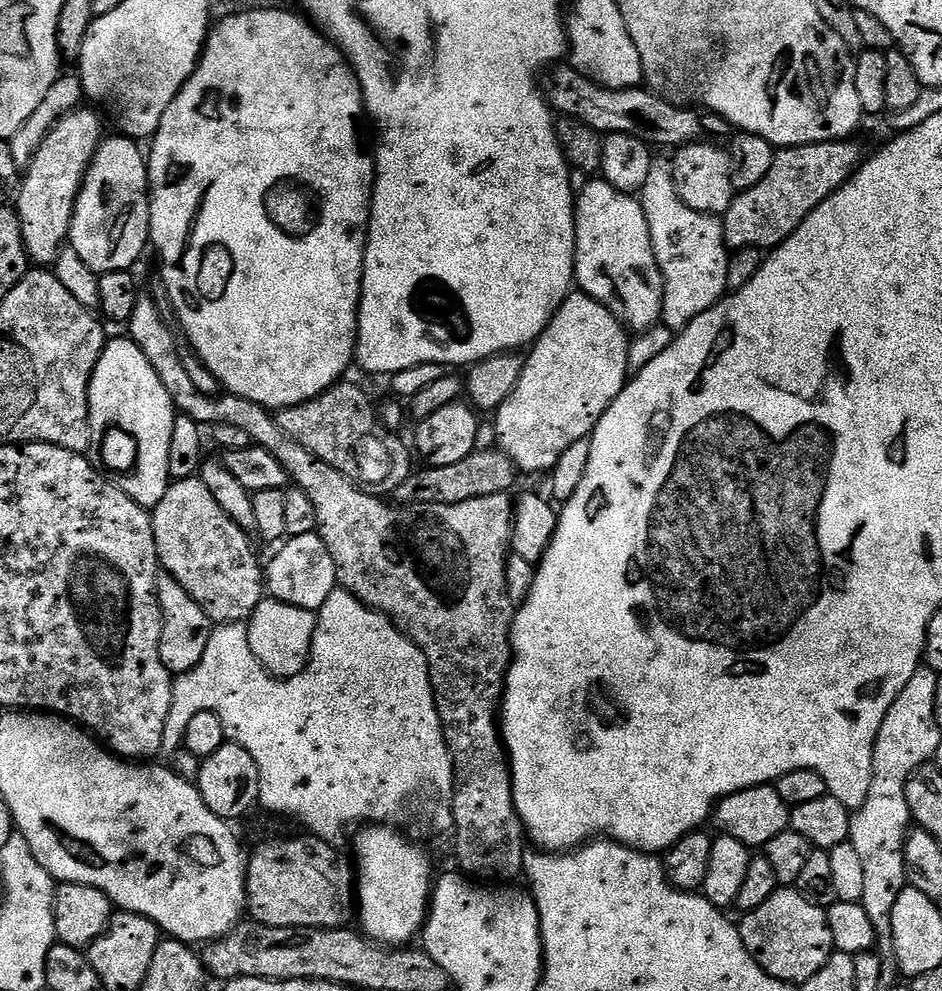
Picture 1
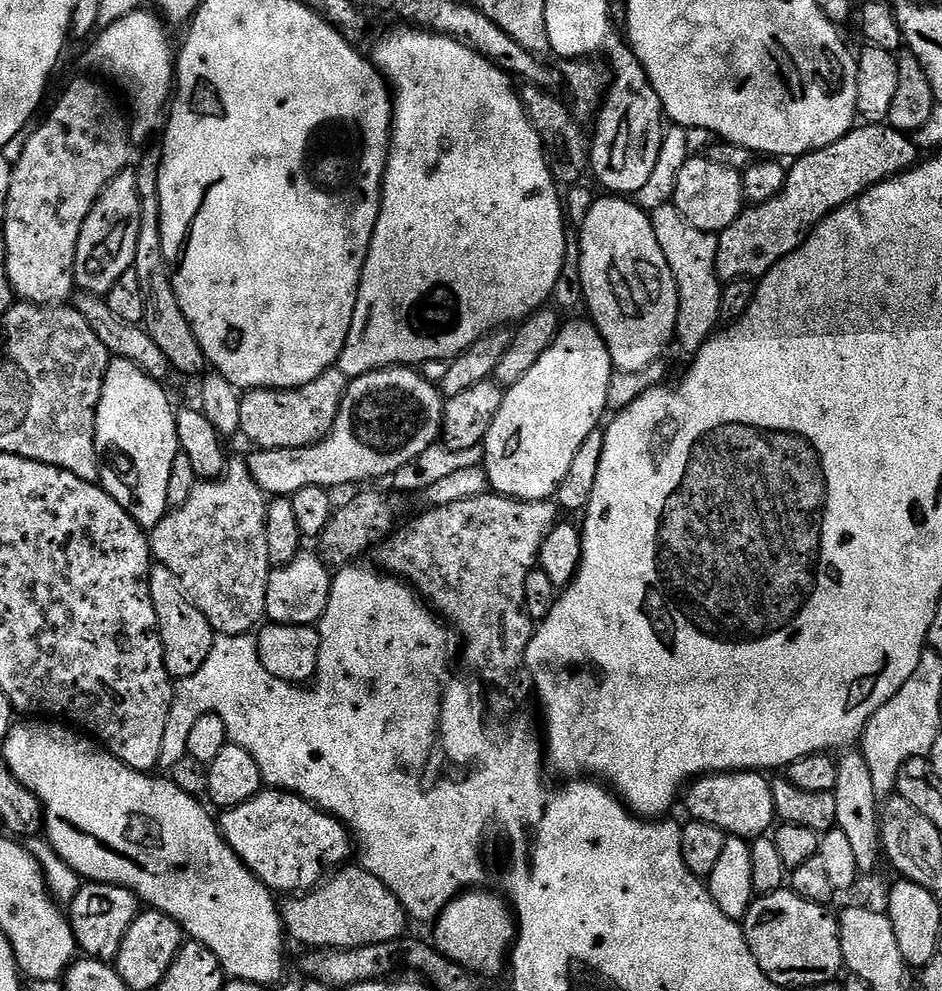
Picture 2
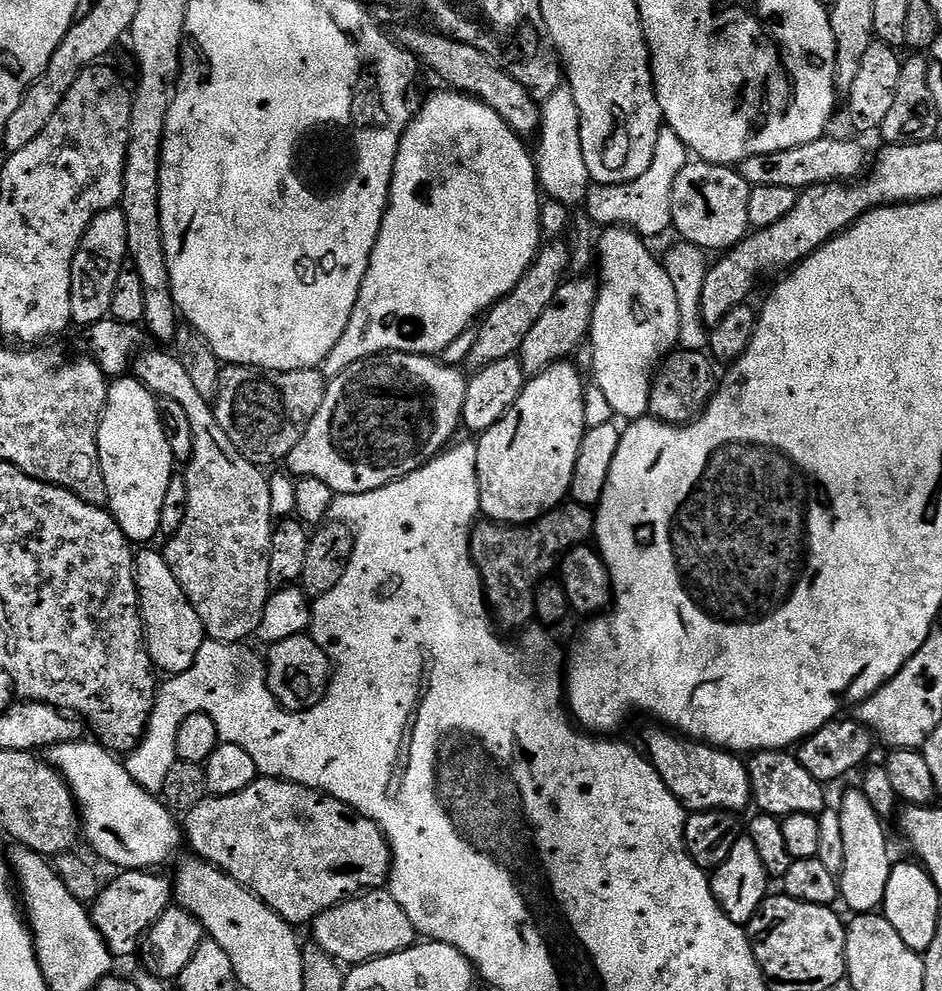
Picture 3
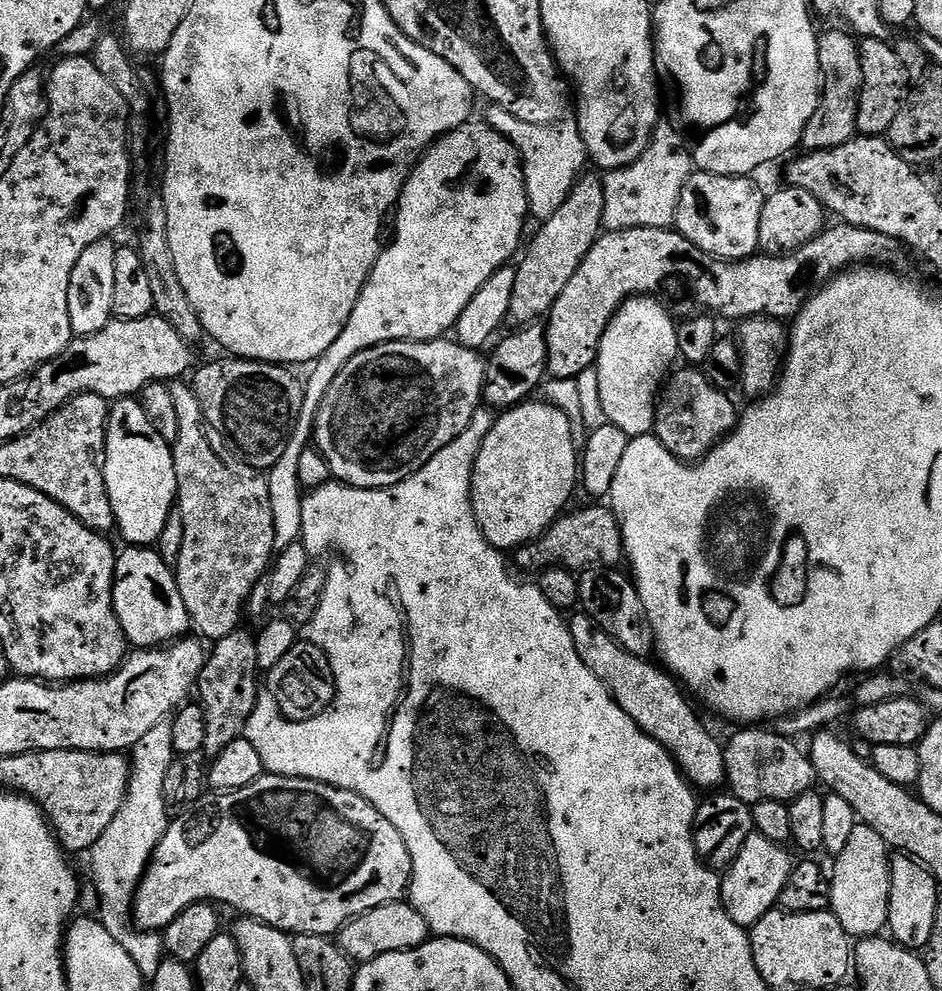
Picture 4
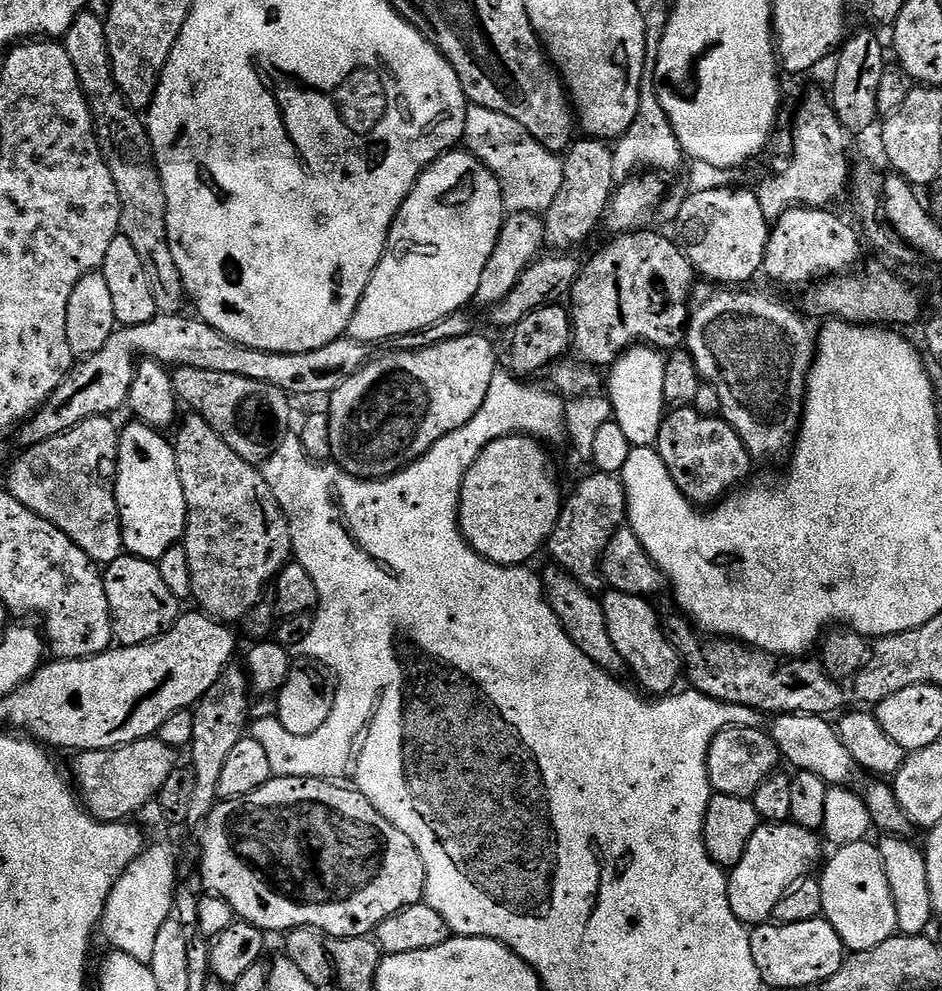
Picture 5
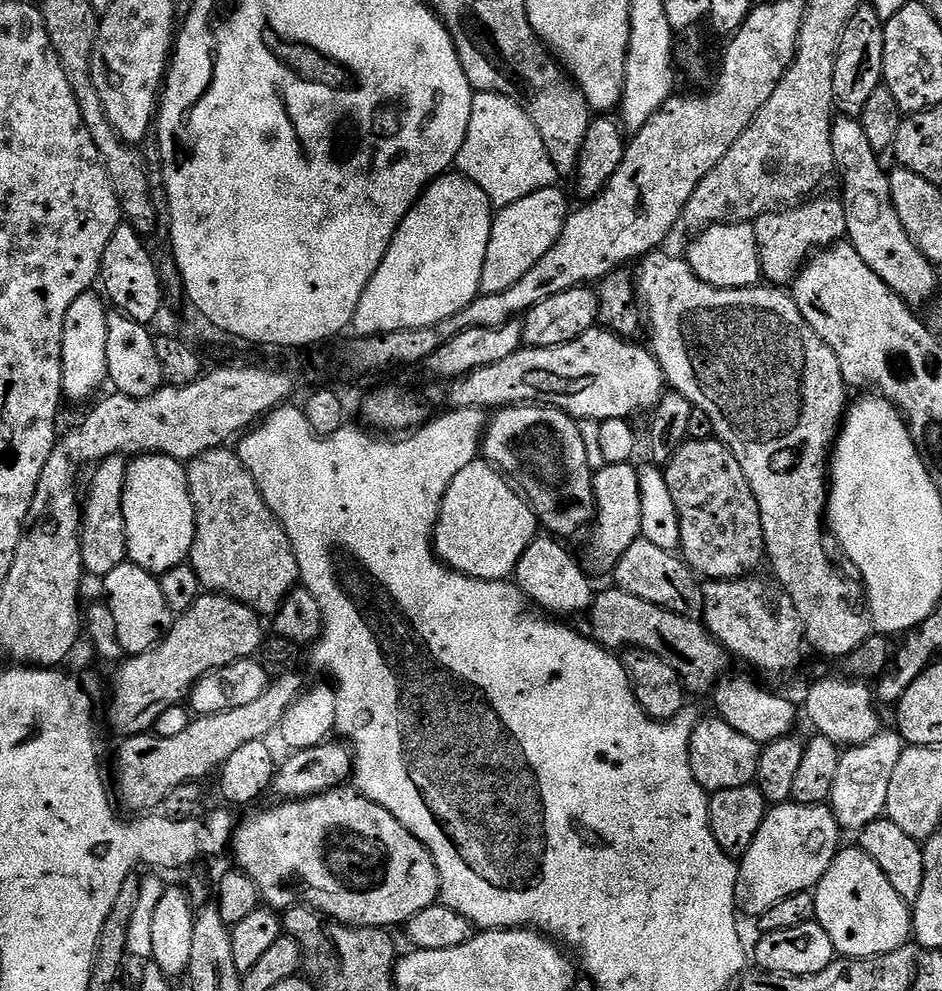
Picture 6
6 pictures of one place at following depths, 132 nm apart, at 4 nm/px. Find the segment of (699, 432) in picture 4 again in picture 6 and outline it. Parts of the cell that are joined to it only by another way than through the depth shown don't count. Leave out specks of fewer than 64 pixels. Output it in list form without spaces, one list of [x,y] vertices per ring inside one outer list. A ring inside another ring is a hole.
[[[715,438],[710,440],[687,439],[684,441],[684,445],[674,454],[672,461],[663,469],[663,474],[666,486],[670,490],[670,498],[676,507],[676,517],[678,518],[678,526],[680,527],[679,551],[682,553],[687,564],[692,567],[697,577],[703,578],[705,581],[740,580],[744,577],[751,577],[755,573],[755,568],[760,563],[763,565],[766,560],[762,514],[760,513],[760,507],[756,501],[754,490],[750,490],[750,482],[746,478],[746,474],[742,474],[742,466],[738,462],[738,458],[734,458],[734,454],[728,449],[727,444]]]

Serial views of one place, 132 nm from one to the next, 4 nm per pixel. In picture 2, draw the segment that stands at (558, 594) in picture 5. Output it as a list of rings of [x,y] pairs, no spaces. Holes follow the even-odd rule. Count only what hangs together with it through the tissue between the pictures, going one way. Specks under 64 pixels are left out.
[[[760,770],[718,772],[701,776],[687,785],[682,804],[688,807],[687,815],[691,819],[718,826],[718,830],[728,836],[741,836],[743,840],[751,841],[757,836],[765,835],[773,827],[772,820],[777,819],[772,780],[764,776],[767,775]]]

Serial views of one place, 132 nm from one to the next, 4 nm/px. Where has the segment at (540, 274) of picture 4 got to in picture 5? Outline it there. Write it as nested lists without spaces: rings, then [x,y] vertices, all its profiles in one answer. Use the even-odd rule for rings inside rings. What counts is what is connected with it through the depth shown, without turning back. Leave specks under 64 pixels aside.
[[[577,139],[563,157],[562,186],[554,202],[550,202],[548,211],[542,216],[544,242],[552,250],[572,250],[575,244],[588,239],[596,227],[599,229],[618,184],[614,178],[613,145],[606,140],[583,139]]]

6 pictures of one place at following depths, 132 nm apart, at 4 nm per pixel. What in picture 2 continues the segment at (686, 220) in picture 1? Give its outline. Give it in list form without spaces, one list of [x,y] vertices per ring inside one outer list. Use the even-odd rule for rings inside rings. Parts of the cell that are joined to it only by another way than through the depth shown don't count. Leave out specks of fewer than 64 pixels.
[[[669,202],[661,208],[653,208],[650,215],[654,226],[654,238],[658,238],[662,254],[666,254],[666,262],[674,274],[678,290],[678,322],[674,340],[677,345],[680,343],[682,351],[694,354],[712,337],[721,323],[722,281],[716,274],[718,242],[713,233],[698,230],[698,226],[690,226],[690,222],[686,222],[686,218],[682,218],[682,214],[676,209],[675,203]]]

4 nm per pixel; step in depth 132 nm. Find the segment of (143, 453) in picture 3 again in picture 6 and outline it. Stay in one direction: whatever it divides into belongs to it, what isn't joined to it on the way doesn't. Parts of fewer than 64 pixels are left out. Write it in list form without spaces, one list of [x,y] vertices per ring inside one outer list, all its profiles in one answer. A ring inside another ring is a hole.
[[[159,454],[135,457],[128,465],[122,514],[126,518],[128,560],[142,566],[142,570],[159,574],[191,557],[196,515],[188,489],[188,473],[181,461]]]

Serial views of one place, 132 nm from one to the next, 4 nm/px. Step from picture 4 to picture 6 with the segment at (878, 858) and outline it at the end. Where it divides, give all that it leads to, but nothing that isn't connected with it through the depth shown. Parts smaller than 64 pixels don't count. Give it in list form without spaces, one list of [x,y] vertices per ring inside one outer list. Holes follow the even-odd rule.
[[[858,846],[841,847],[830,870],[826,870],[816,885],[814,895],[815,923],[821,924],[826,934],[830,934],[830,942],[834,942],[841,957],[865,960],[881,956],[909,943],[913,935],[909,901],[900,897],[898,890],[890,886],[890,878],[882,874],[878,862]]]

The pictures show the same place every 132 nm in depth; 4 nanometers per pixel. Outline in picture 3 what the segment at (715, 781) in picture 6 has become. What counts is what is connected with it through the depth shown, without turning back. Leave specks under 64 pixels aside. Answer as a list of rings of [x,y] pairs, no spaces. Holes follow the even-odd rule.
[[[775,748],[757,752],[747,761],[747,766],[752,787],[752,804],[758,806],[760,812],[783,818],[790,814],[819,816],[825,811],[825,785],[816,781],[791,751]]]

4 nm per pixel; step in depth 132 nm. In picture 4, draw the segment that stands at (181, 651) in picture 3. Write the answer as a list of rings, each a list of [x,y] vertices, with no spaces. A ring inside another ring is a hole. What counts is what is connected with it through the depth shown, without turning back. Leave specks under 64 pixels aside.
[[[128,546],[116,558],[116,581],[112,587],[114,610],[118,614],[118,622],[122,626],[124,636],[129,645],[136,650],[163,648],[189,635],[192,619],[186,610],[186,602],[182,602],[182,590],[178,590],[178,582],[173,565],[167,564],[152,546]]]

